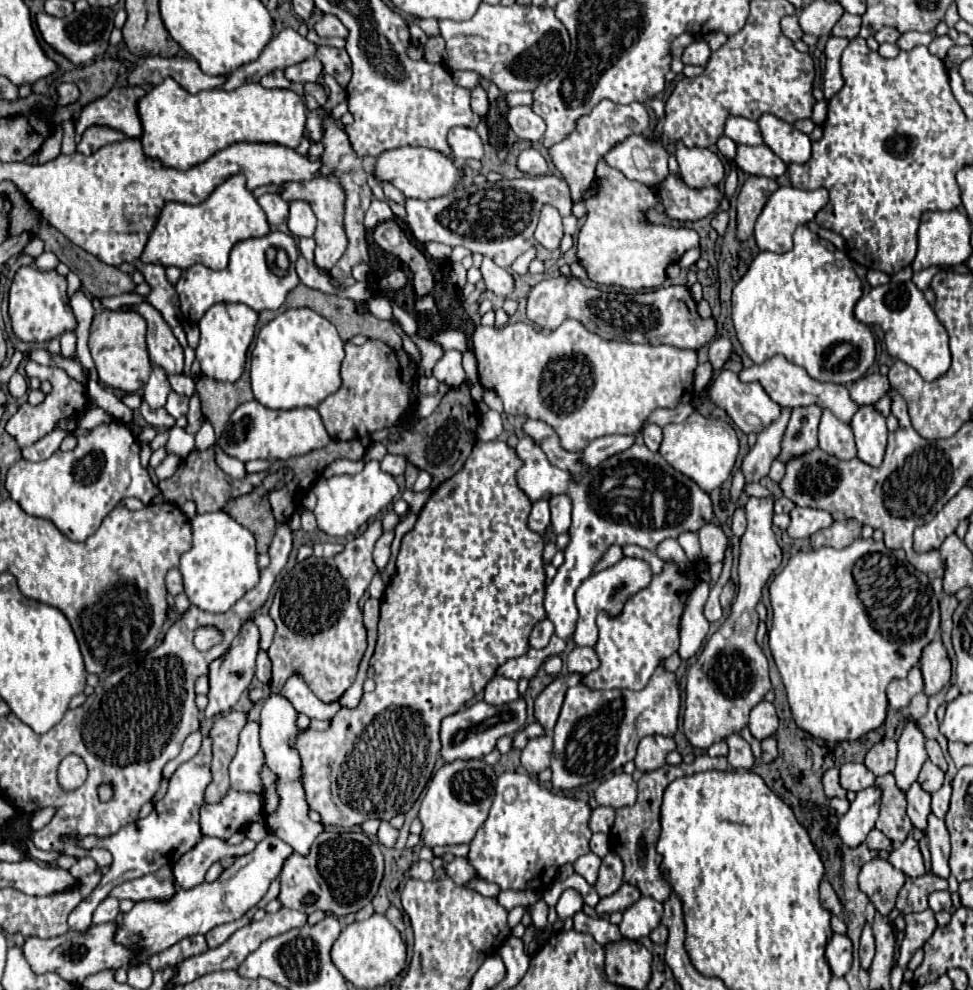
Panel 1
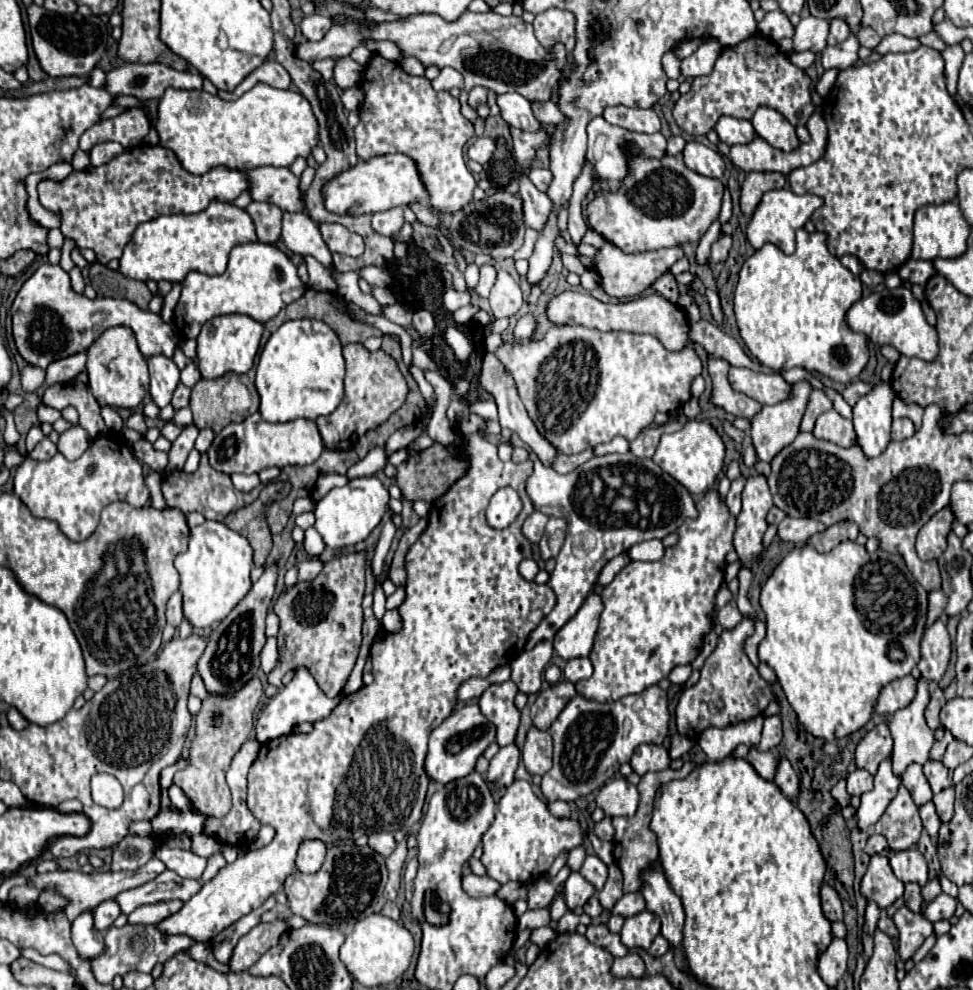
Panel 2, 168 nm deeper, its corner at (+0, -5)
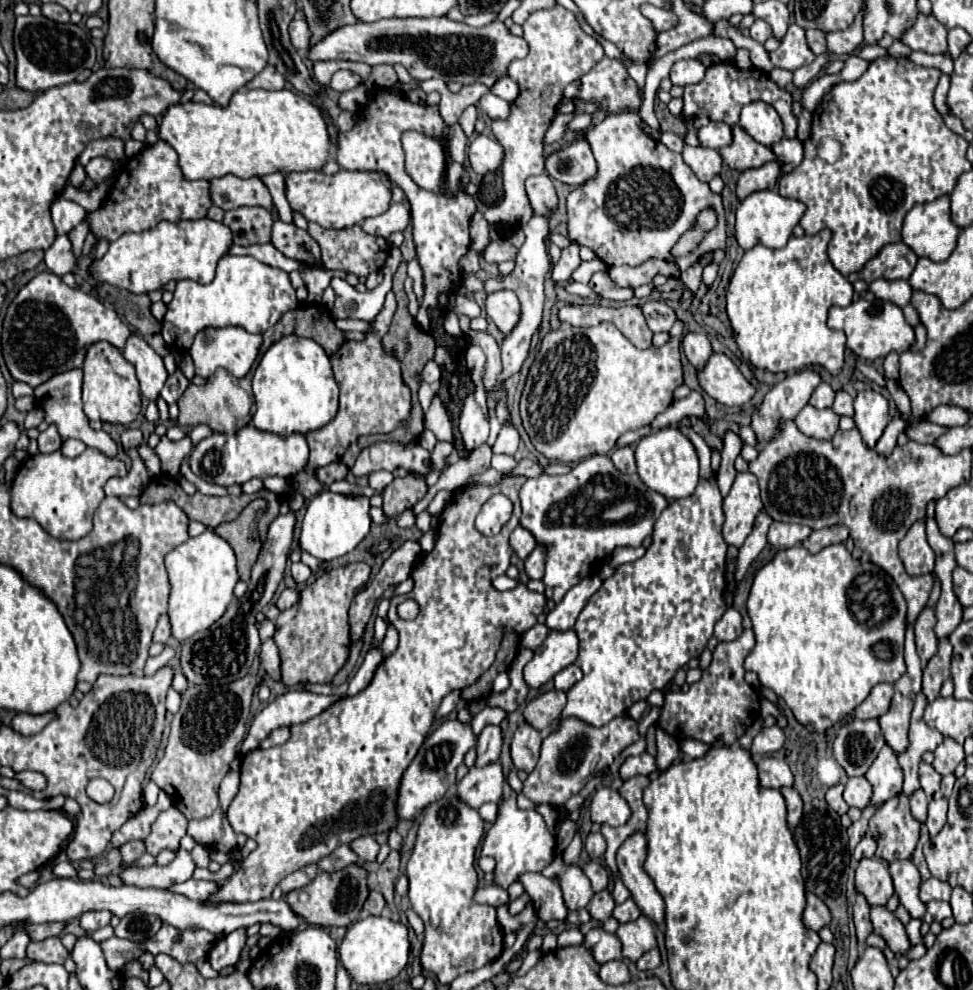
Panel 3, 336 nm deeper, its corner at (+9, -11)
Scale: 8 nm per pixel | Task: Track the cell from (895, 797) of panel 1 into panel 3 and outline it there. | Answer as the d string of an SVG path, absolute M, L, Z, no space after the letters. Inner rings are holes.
M904 792L882 804L870 820L870 832L878 842L876 858L894 862L914 854L920 838L920 822L910 814L908 796Z

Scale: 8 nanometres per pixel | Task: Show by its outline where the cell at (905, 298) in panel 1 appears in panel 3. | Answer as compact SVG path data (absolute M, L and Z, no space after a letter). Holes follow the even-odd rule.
M860 298L846 308L832 306L828 312L828 326L834 330L844 330L846 332L846 348L864 360L884 358L892 350L902 354L914 344L914 330L906 324L902 310L896 304L884 302L884 300L876 300L870 304Z

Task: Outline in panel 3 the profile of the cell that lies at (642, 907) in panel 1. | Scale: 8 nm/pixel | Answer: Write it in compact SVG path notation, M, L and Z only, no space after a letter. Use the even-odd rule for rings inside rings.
M640 916L630 924L620 924L616 936L622 942L622 956L630 962L636 962L644 952L656 948L654 924L648 916Z

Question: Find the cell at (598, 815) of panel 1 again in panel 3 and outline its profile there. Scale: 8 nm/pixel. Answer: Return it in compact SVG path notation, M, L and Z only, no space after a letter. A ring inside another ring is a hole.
M588 834L588 838L586 838L586 852L588 852L588 856L594 862L602 858L602 854L606 852L606 842L602 840L602 834Z

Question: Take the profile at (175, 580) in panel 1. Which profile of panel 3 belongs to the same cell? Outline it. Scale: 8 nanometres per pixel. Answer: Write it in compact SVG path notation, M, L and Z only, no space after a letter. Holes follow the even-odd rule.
M166 614L158 620L158 626L156 626L154 632L156 632L156 634L152 636L152 640L166 644L166 640L170 638L170 622L168 622L168 616L166 616Z

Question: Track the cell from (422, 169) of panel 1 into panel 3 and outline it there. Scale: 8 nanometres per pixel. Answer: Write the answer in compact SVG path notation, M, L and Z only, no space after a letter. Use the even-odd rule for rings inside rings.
M340 170L334 176L322 172L288 172L286 176L286 198L294 212L304 214L308 222L316 222L322 228L348 228L360 224L366 218L380 216L390 206L390 180L378 172L350 172Z

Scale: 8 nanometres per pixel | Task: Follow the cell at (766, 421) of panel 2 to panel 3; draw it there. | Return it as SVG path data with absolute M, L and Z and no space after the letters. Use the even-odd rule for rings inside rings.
M806 368L788 374L782 382L772 386L752 418L752 428L758 436L758 442L768 442L774 438L778 420L794 420L794 416L808 404L812 392L820 382L820 374Z

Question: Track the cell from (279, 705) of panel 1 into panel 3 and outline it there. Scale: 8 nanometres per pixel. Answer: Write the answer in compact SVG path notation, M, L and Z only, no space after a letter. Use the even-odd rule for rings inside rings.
M308 864L308 866L304 866L304 868L300 868L300 870L292 872L292 874L288 874L280 882L280 888L282 888L284 894L288 894L292 890L298 890L298 888L304 888L306 884L310 884L316 878L316 874L318 874L318 866L316 864Z

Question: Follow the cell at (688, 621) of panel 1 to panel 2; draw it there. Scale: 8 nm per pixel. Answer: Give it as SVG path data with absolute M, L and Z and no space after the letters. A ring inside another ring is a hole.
M683 664L683 666L675 666L675 668L671 670L671 674L669 674L669 680L671 680L673 684L683 684L683 682L687 682L687 680L689 680L691 672L693 672L691 664Z

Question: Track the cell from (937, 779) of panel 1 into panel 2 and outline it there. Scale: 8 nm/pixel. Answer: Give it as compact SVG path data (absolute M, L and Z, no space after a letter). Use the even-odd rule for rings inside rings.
M929 760L925 766L923 766L923 772L931 784L931 790L933 794L939 794L943 788L949 786L949 770L941 764L941 762L935 762L935 760Z

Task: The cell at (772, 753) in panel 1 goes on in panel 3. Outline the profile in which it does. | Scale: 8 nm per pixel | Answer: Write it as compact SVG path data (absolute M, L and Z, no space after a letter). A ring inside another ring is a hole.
M782 788L780 792L788 804L788 826L792 832L796 832L796 826L802 818L802 798L798 796L798 792L794 788Z

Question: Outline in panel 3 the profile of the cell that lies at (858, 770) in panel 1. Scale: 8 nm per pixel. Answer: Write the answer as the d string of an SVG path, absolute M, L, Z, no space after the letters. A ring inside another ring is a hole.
M864 776L848 778L846 790L844 790L844 800L848 806L856 806L856 808L864 810L872 800L872 784Z

